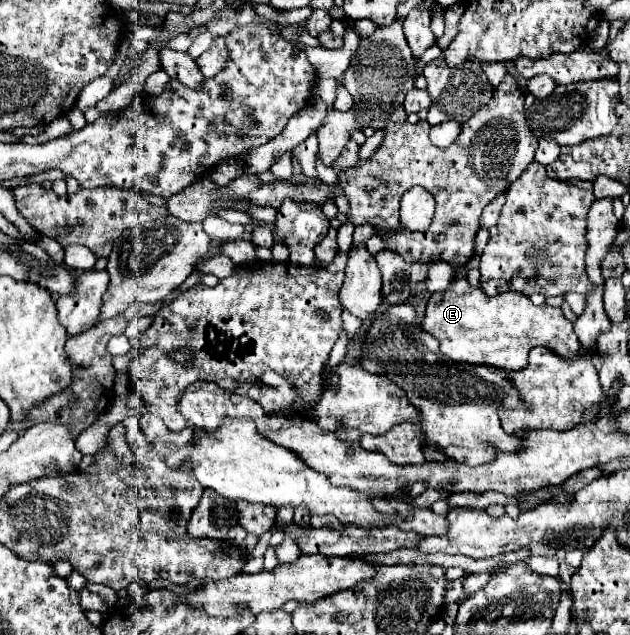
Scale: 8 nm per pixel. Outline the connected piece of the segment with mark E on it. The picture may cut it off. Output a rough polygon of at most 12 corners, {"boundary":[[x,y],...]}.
{"boundary":[[464,267],[422,329],[446,357],[504,371],[542,345],[574,359],[560,307],[486,297]]}

